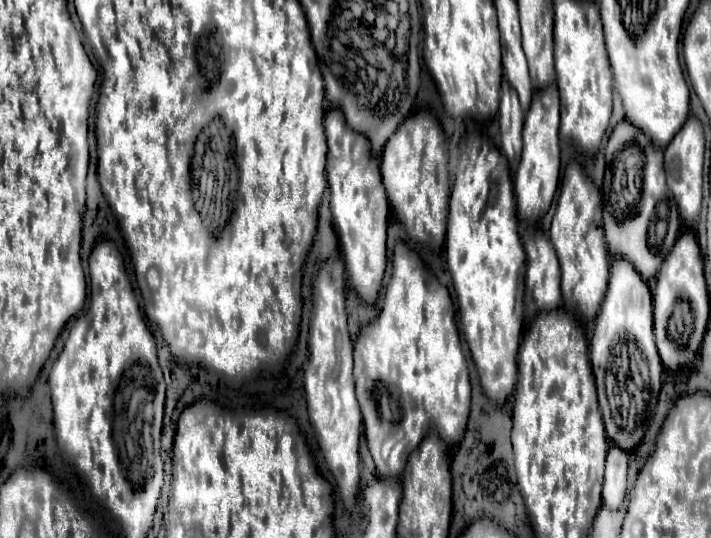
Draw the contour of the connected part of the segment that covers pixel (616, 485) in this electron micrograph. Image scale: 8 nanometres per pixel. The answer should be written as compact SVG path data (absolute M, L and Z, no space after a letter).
M610 446L608 458L606 458L604 488L602 488L602 502L610 510L618 510L626 496L628 458L630 454L624 454L624 450L616 450L616 446Z

